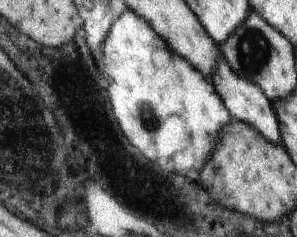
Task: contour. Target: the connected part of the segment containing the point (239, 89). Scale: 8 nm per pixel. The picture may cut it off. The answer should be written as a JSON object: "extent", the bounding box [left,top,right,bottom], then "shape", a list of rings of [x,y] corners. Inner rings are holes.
{"extent":[209,53,281,143],"shape":[[[222,53],[219,66],[217,66],[215,74],[211,75],[209,79],[215,85],[216,91],[223,98],[224,104],[234,119],[256,128],[257,132],[260,132],[270,143],[281,143],[281,128],[275,108],[273,108],[273,102],[268,99],[268,96],[265,96],[264,89],[260,85],[240,77]]]}

